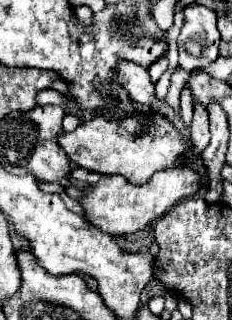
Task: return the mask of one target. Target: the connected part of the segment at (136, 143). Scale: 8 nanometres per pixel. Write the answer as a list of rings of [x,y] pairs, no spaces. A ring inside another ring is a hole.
[[[135,113],[125,121],[109,121],[95,115],[83,121],[73,133],[61,133],[57,143],[69,155],[69,161],[101,175],[121,175],[133,185],[143,185],[155,171],[173,167],[179,157],[189,149],[189,141],[183,139],[171,123],[155,113]]]

